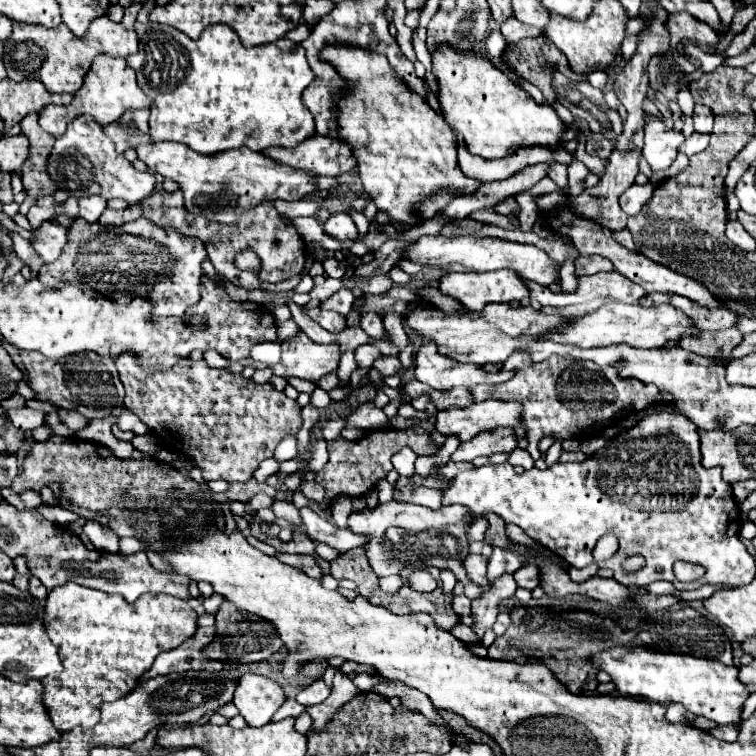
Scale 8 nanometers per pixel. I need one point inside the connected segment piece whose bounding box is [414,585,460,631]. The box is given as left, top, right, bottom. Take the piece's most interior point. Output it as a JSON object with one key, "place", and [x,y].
{"place":[439,605]}

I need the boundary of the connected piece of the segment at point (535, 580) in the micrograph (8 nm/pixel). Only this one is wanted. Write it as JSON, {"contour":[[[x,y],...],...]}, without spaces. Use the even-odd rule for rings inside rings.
{"contour":[[[526,565],[524,569],[518,569],[516,573],[514,573],[514,577],[516,577],[516,583],[518,583],[518,587],[524,587],[524,589],[534,589],[534,587],[538,587],[540,585],[540,569],[538,567],[534,567],[534,565]]]}

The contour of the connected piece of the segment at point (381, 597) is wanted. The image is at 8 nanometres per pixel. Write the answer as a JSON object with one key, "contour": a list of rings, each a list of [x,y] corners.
{"contour":[[[364,547],[346,551],[338,559],[332,561],[330,575],[334,579],[350,579],[358,585],[358,593],[366,597],[374,605],[390,605],[392,599],[378,587],[378,577],[372,571]]]}

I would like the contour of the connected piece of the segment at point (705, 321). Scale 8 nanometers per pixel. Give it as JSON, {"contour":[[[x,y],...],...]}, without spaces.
{"contour":[[[654,293],[654,295],[644,297],[644,301],[640,301],[640,303],[642,305],[654,305],[654,303],[660,303],[664,299],[672,307],[688,313],[696,321],[696,325],[700,325],[702,331],[722,331],[722,329],[730,329],[730,327],[734,327],[738,323],[738,315],[732,313],[730,309],[722,309],[722,307],[718,307],[718,309],[700,307],[700,305],[696,305],[692,301],[686,301],[686,297],[658,295],[658,293]]]}

